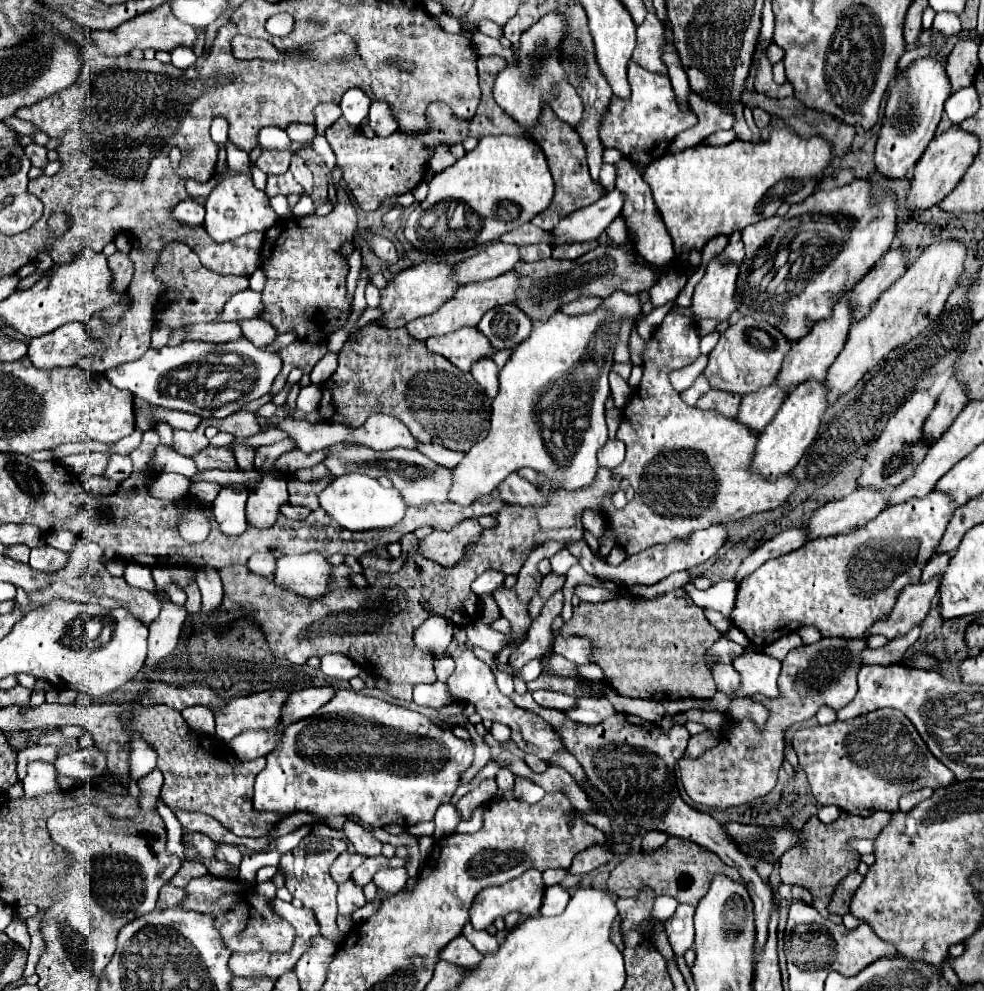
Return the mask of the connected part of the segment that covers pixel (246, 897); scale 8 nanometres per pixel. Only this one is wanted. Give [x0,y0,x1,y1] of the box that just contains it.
[179,874,293,952]

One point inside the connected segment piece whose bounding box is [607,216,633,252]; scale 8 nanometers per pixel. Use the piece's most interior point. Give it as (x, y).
(617, 231)

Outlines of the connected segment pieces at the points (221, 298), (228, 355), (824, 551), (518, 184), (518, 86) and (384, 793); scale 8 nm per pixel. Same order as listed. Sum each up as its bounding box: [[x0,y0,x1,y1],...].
[[153,242,249,330],[105,334,295,418],[731,492,953,648],[405,136,553,250],[495,12,565,128],[253,690,473,828]]

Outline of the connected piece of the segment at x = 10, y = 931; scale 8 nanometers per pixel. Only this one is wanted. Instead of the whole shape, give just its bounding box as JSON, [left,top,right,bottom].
[5,914,29,950]

